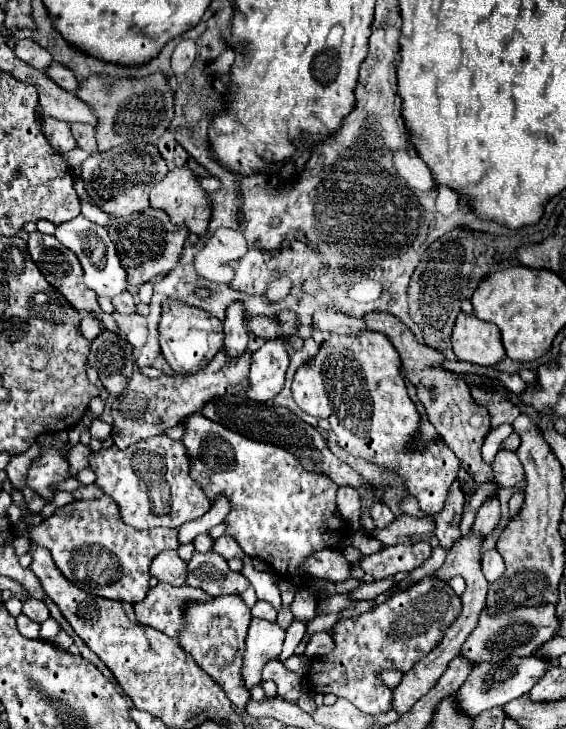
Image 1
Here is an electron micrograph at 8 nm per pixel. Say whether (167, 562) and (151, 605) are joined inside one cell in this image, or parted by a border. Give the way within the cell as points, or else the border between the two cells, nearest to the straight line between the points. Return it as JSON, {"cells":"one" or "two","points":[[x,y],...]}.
{"cells":"two","points":[[159,582],[168,583],[169,585],[175,587],[180,587],[181,585],[185,584]]}

